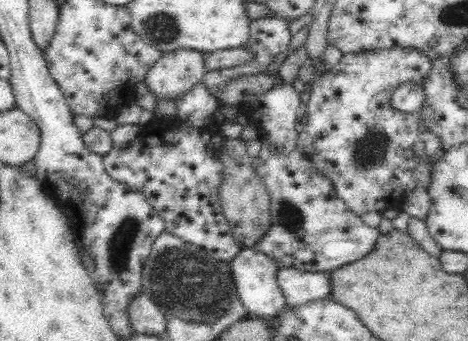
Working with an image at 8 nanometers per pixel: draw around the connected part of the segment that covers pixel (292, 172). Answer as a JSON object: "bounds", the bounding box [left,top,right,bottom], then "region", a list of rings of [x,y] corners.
{"bounds":[238,87,379,273],"region":[[[289,87],[271,89],[251,97],[250,102],[247,100],[238,108],[249,123],[264,131],[264,138],[260,138],[262,143],[260,154],[251,162],[265,182],[269,195],[269,227],[252,248],[259,253],[267,254],[278,267],[297,268],[307,272],[328,273],[367,255],[373,249],[379,230],[367,226],[361,216],[351,212],[345,203],[335,196],[330,181],[313,170],[307,155],[301,154],[297,149],[296,139],[304,109],[300,94]]]}

